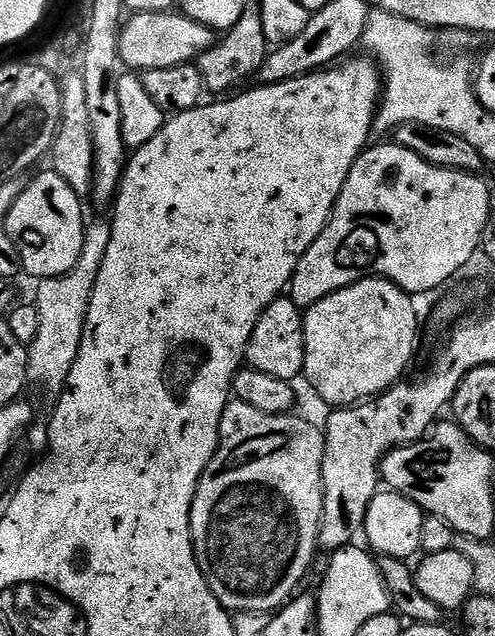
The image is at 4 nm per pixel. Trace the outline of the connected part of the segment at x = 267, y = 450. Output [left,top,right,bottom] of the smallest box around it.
[191,399,325,613]

